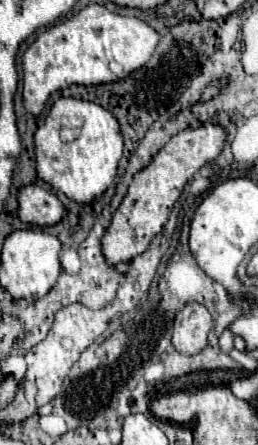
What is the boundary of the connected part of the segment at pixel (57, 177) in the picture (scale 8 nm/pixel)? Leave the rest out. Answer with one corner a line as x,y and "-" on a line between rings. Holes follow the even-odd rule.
58,98
44,124
34,134
34,154
36,172
54,190
64,192
70,200
86,204
98,198
116,176
118,160
122,158
122,134
116,118
94,102
84,102
78,98
-
72,128
80,130
78,138
72,142
60,140
60,130

